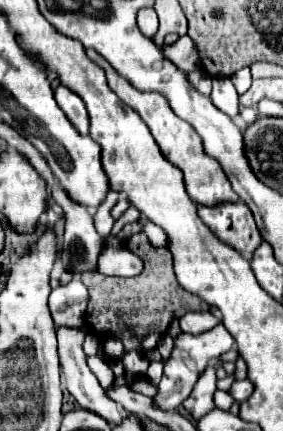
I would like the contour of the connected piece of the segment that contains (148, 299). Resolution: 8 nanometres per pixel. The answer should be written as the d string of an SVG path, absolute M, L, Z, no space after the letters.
M136 233L126 241L126 247L144 261L144 269L138 277L106 277L106 275L82 275L82 281L88 287L90 299L86 307L86 327L98 337L118 337L124 345L124 351L146 351L144 343L152 335L152 348L156 346L160 333L168 329L172 319L180 319L188 311L208 311L210 307L198 297L182 287L178 287L172 257L166 247L152 247L144 233Z

